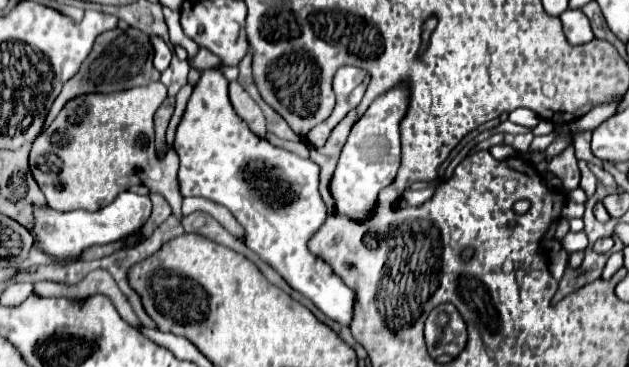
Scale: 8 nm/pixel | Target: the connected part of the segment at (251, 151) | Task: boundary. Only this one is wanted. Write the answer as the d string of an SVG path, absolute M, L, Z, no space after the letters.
M209 69L209 71L203 71L203 73L201 73L201 79L199 79L199 83L195 85L195 89L193 89L193 93L191 93L191 99L189 99L189 103L187 103L185 115L183 115L183 119L181 119L179 127L177 127L177 135L175 135L175 141L173 141L173 149L175 149L175 153L179 155L179 161L181 161L181 167L179 167L179 173L177 173L181 195L183 195L183 197L205 197L205 199L209 199L209 201L213 201L213 203L219 203L219 205L227 207L227 209L233 213L233 217L237 219L237 223L243 227L243 231L245 231L243 243L245 243L251 251L255 251L265 263L269 263L269 265L271 265L271 267L273 267L295 291L299 291L301 295L305 295L307 299L311 299L329 319L337 321L337 323L341 323L341 325L349 325L349 321L351 321L351 311L353 311L353 291L351 291L347 285L341 283L341 279L331 271L331 267L329 267L321 257L315 257L315 255L307 249L309 239L321 229L321 225L323 225L325 219L327 219L327 207L325 207L325 203L323 203L323 199L321 199L321 195L319 195L319 167L317 167L311 159L301 159L301 157L297 157L297 155L293 155L293 153L289 153L289 151L285 151L285 149L279 149L279 147L271 145L267 139L257 137L257 135L247 127L247 123L245 123L243 119L239 119L239 115L237 115L235 109L231 107L231 101L229 101L229 95L227 95L227 79L221 75L221 71Z

